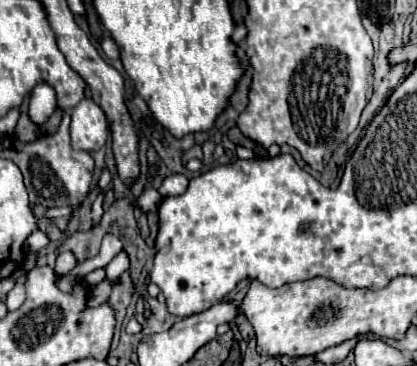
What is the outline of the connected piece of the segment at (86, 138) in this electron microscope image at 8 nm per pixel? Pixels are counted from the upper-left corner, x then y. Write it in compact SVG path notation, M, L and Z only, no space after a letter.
M84 98L74 110L72 110L72 124L70 124L70 136L72 136L72 148L74 150L100 150L108 140L108 122L102 112L102 108L90 100Z

